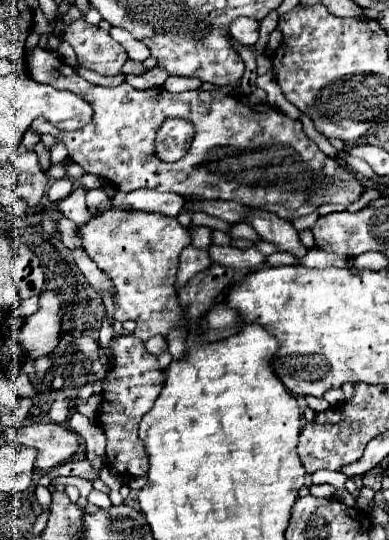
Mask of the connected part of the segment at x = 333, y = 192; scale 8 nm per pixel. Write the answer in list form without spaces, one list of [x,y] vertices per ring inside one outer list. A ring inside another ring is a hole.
[[[34,48],[28,54],[30,76],[38,84],[50,84],[56,90],[68,90],[86,102],[92,102],[92,122],[86,128],[64,132],[46,120],[32,124],[38,134],[52,134],[70,150],[70,160],[102,180],[110,180],[118,190],[132,192],[152,188],[176,192],[186,200],[234,200],[252,208],[264,208],[284,220],[294,220],[314,212],[322,204],[348,206],[362,196],[362,184],[328,158],[304,134],[298,120],[270,108],[270,104],[250,104],[218,90],[192,90],[172,94],[166,88],[136,90],[130,84],[104,88],[80,78],[66,66],[56,52]],[[166,118],[192,120],[196,136],[192,148],[178,162],[160,162],[154,154],[154,136]]]

